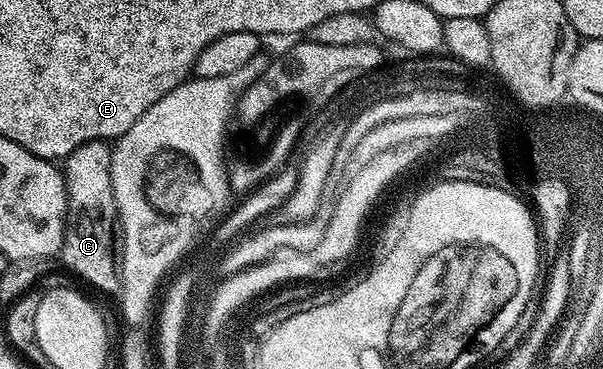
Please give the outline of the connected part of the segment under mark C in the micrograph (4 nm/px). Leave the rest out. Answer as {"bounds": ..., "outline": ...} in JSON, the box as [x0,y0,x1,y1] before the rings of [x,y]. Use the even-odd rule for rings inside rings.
{"bounds":[59,140,119,293],"outline":[[[104,140],[79,146],[63,161],[65,179],[65,233],[59,260],[77,276],[94,284],[101,292],[116,293],[119,288],[119,260],[115,255],[117,207],[111,186],[111,148]]]}

